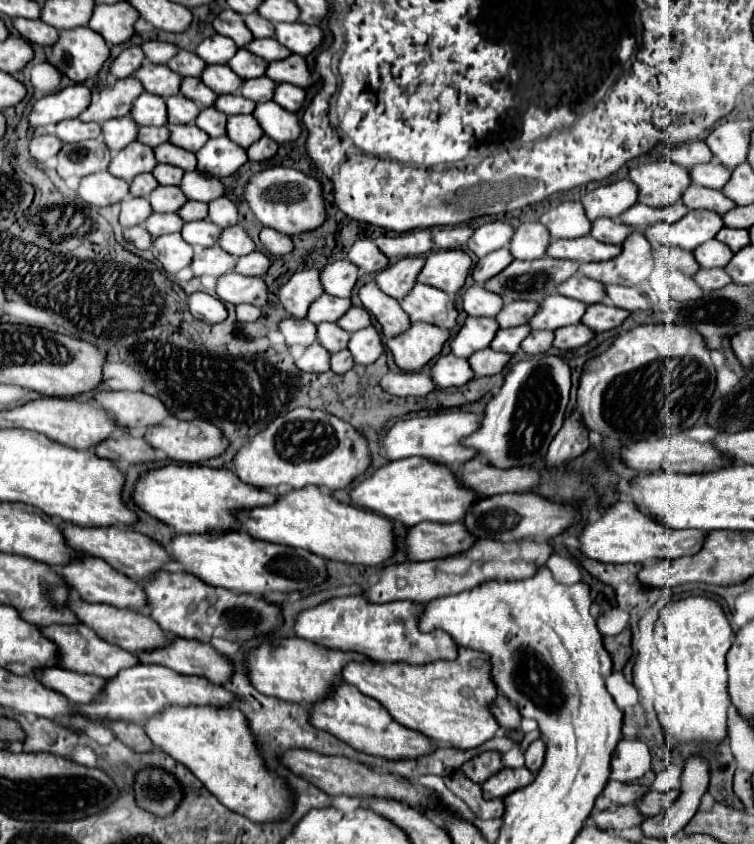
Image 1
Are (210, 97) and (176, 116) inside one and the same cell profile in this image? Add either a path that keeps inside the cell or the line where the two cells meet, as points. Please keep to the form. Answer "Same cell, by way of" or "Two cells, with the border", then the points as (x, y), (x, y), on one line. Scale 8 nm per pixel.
Two cells, with the border (180, 94), (184, 95), (184, 97), (187, 97), (188, 99), (191, 99), (192, 101), (197, 102), (197, 104), (199, 104), (201, 108)

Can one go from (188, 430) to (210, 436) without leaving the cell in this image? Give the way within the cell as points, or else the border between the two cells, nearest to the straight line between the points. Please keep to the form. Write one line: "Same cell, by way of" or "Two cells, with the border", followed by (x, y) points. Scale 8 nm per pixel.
Same cell, by way of (200, 424)

